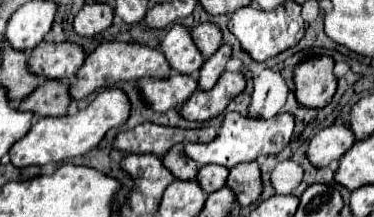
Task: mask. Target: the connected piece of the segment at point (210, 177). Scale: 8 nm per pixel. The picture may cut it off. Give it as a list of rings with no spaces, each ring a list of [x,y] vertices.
[[[207,165],[207,167],[201,167],[201,169],[199,169],[199,173],[197,173],[197,183],[201,185],[203,191],[213,193],[213,191],[225,187],[227,175],[229,175],[229,169],[221,169],[219,165]]]

